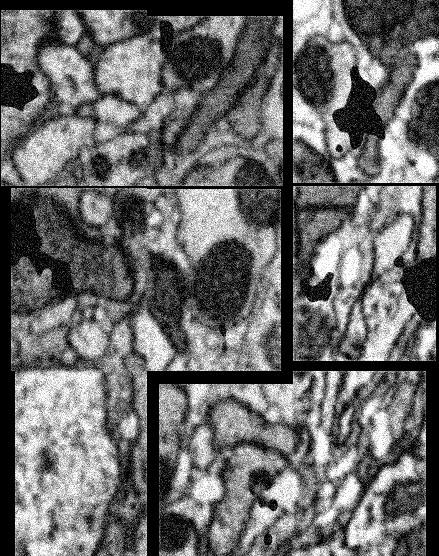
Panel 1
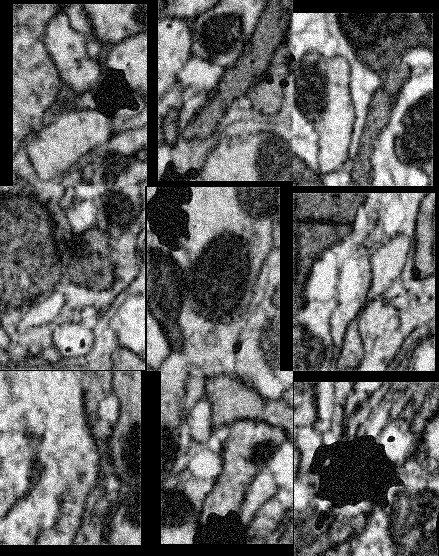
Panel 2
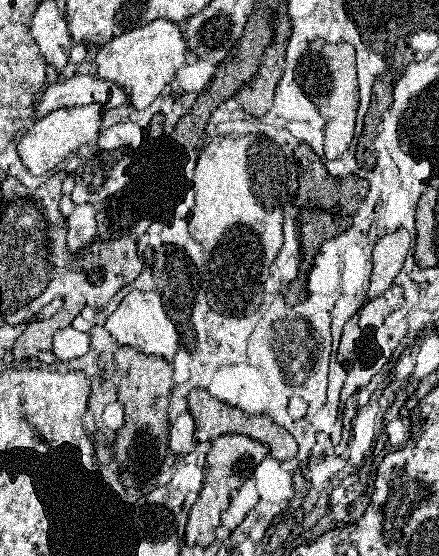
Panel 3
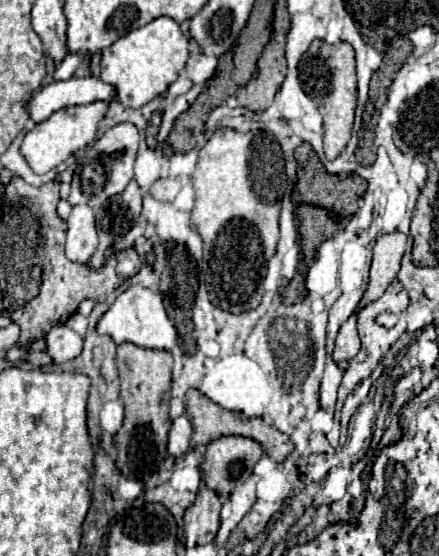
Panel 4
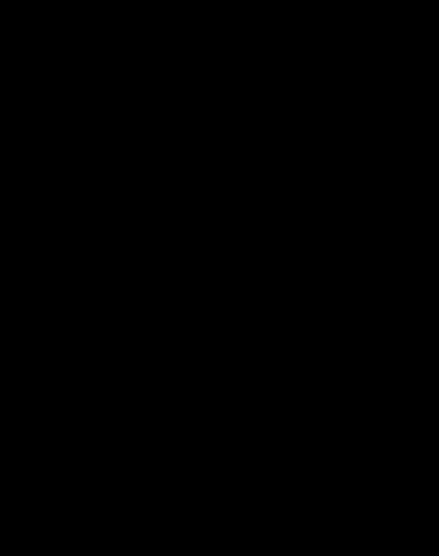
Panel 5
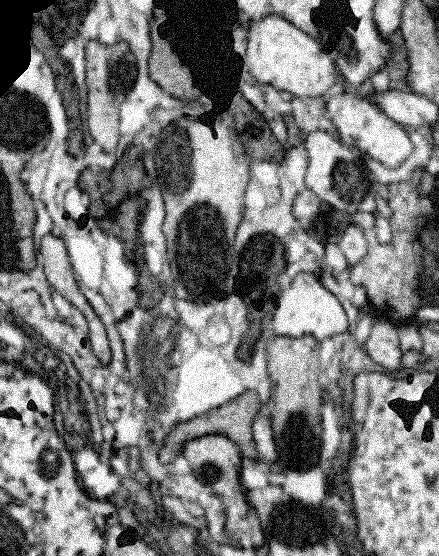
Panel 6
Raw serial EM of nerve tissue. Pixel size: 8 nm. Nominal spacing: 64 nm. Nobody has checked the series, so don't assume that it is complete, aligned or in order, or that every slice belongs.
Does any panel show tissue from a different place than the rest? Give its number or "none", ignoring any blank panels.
none

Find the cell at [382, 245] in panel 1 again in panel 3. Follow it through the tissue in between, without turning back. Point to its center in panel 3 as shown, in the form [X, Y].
[388, 257]

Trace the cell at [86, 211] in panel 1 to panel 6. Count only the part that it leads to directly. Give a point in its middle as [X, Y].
[352, 245]

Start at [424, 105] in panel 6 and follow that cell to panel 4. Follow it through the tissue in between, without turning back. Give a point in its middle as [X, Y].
[85, 90]

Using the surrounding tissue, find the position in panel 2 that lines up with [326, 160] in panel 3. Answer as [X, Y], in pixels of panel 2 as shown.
[320, 173]

